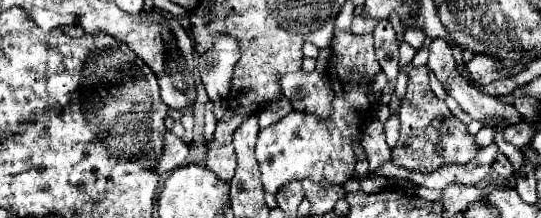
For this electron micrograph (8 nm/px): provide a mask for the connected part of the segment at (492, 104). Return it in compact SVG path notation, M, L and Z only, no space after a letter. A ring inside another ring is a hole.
M454 75L446 81L446 89L450 91L450 95L460 103L460 107L472 117L472 119L478 119L478 121L484 121L484 119L492 119L492 117L500 117L504 119L506 125L510 127L516 127L520 125L524 119L522 115L518 113L518 109L514 105L508 105L508 103L502 103L500 99L496 97L490 97L490 95L484 95L476 89L472 89L466 79L462 79L460 75Z

